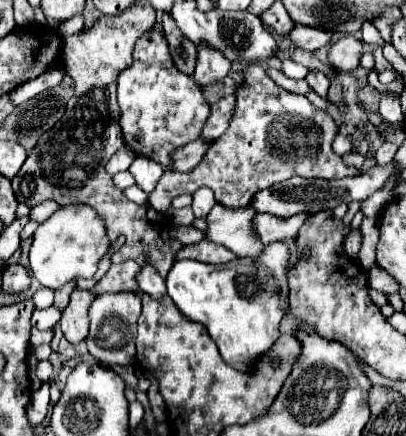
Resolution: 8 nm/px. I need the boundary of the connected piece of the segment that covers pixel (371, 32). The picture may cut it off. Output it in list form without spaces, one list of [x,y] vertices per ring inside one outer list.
[[[370,21],[366,25],[362,25],[362,41],[370,43],[370,45],[384,45],[384,41],[380,37],[380,31]]]

